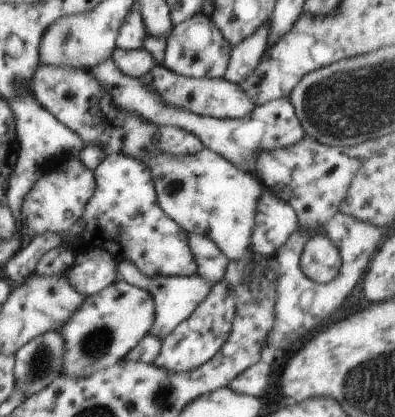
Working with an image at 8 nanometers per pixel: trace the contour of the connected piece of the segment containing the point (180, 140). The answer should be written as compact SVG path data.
M175 125L161 126L155 134L155 148L173 155L197 154L204 146L192 132Z

